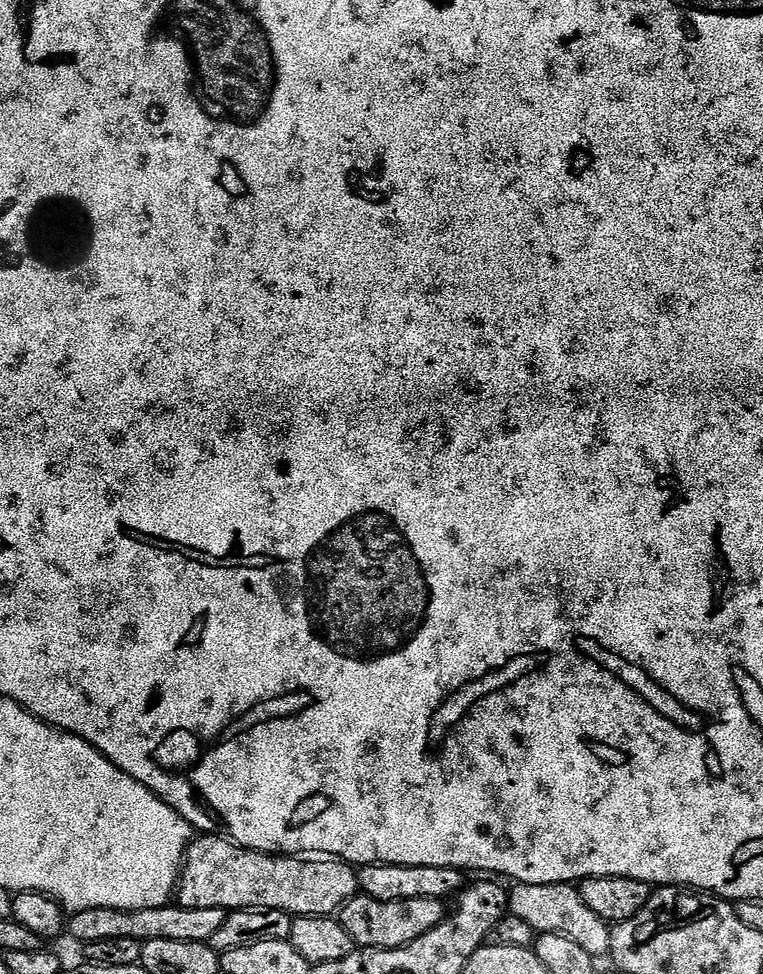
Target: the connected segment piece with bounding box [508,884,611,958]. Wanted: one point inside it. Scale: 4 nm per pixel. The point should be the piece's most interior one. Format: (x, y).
(556, 908)

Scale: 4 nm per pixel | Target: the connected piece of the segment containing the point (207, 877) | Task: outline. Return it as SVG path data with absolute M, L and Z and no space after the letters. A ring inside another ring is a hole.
M200 834L193 839L188 846L188 851L184 853L184 863L180 869L178 881L178 904L181 908L226 908L229 910L282 910L289 916L332 916L339 913L340 908L351 896L358 892L358 872L353 865L346 860L335 858L301 858L299 856L285 856L283 854L273 854L271 852L256 852L253 848L242 848L239 844L232 843L231 840L220 834Z

